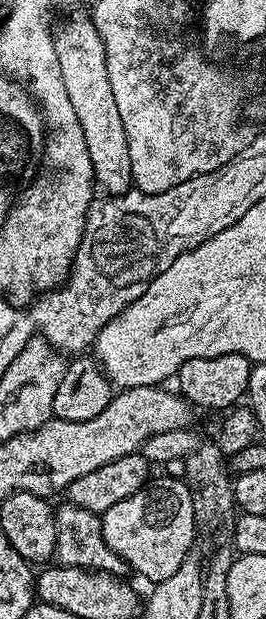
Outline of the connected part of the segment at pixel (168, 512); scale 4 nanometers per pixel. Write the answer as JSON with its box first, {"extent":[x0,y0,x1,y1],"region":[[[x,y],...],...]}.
{"extent":[100,478,199,585],"region":[[[184,478],[156,479],[141,487],[139,493],[131,493],[131,497],[111,505],[111,509],[100,515],[103,537],[107,545],[115,549],[117,556],[129,566],[130,572],[138,571],[143,578],[150,579],[150,584],[153,585],[167,581],[167,577],[179,573],[179,565],[183,565],[183,561],[194,550],[193,538],[199,532],[192,508],[192,495]]]}

